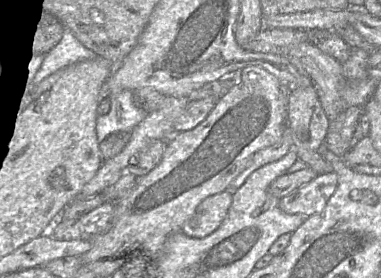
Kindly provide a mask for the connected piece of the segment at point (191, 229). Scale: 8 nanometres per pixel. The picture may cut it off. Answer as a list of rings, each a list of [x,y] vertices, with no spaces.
[[[225,190],[206,198],[184,223],[182,231],[189,237],[205,238],[219,228],[232,203],[233,192]]]

